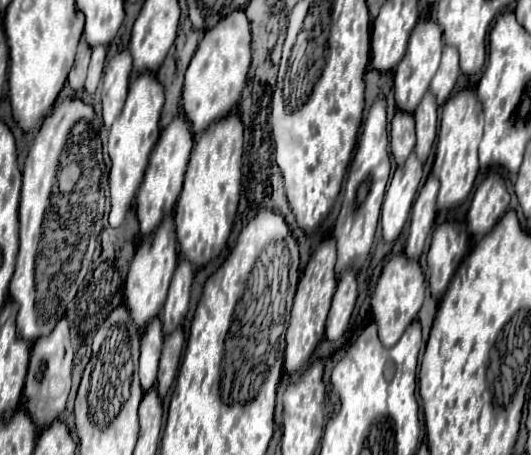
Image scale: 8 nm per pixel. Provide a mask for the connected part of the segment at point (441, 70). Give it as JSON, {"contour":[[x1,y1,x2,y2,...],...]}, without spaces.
{"contour":[[444,46,442,52,442,62,438,66,438,72,432,78,430,92,436,96,438,106,442,108,444,102,450,98,454,84,460,74,460,60,458,60,458,50,454,46]]}

